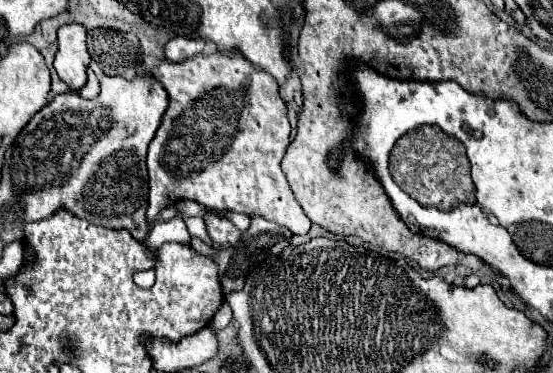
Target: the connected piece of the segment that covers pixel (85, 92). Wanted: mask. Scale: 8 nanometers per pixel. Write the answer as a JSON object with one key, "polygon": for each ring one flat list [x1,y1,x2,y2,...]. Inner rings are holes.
{"polygon":[[89,71,89,81,87,81,87,85,85,85,79,93,81,93,83,97,87,97,87,99,93,99,93,97,99,95,99,79,95,77,93,71]]}

